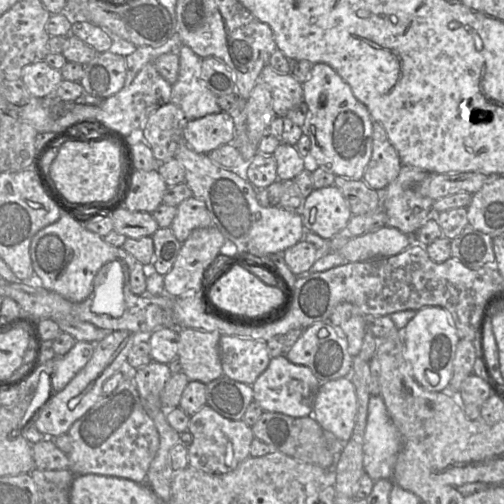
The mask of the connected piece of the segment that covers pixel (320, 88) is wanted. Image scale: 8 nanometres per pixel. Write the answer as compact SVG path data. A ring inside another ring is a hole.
M326 63L314 64L309 78L302 85L303 100L308 112L301 129L311 141L309 164L327 169L335 176L351 180L363 179L364 170L372 155L373 119L368 109L355 97L350 85Z

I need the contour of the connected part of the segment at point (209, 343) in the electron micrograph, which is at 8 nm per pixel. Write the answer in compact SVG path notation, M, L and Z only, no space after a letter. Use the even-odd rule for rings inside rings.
M178 328L179 343L177 356L182 364L182 372L189 380L204 384L221 377L223 369L219 353L218 332L208 332L193 328Z

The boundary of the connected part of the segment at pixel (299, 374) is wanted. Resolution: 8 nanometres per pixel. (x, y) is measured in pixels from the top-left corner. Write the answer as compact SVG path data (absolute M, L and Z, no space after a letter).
M285 355L271 358L267 368L252 384L254 401L264 412L283 413L292 417L312 415L320 381L310 368L294 364Z

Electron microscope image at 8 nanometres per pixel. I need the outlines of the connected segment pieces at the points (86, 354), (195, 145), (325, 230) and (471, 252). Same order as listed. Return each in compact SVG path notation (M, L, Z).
M77 341L74 347L64 356L56 357L56 368L51 375L52 395L62 391L75 375L91 359L95 343Z
M226 111L189 120L183 133L183 141L200 154L208 154L222 145L233 143L234 139L235 125Z
M336 186L314 189L304 200L300 215L305 231L331 240L345 228L352 217L351 210Z
M468 224L451 240L451 257L457 258L470 269L494 265L493 238Z

